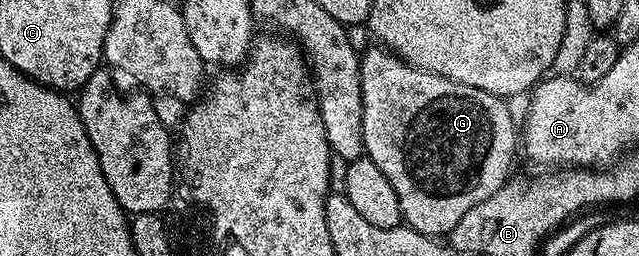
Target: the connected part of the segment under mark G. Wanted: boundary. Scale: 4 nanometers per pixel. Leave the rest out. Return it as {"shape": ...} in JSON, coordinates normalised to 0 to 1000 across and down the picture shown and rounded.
{"shape":[[[601,188],[577,191],[563,211],[565,227],[565,336],[568,340],[568,559],[571,563],[570,609],[581,617],[587,652],[612,699],[612,730],[618,730],[618,762],[624,762],[624,809],[632,875],[640,891],[656,902],[662,918],[679,934],[695,930],[756,777],[768,777],[775,746],[789,730],[790,711],[798,703],[797,656],[803,645],[803,609],[812,598],[812,504],[797,445],[795,406],[786,383],[768,371],[762,355],[750,355],[743,340],[731,340],[725,324],[712,324],[698,301],[689,301],[679,285],[670,285],[660,270],[651,270],[638,254],[628,223],[604,199]]]}

